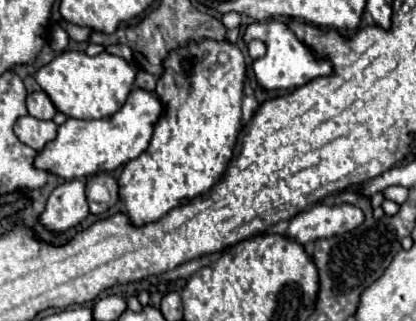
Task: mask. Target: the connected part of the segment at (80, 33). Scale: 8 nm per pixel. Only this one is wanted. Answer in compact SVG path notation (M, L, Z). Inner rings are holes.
M61 21L61 27L67 31L67 35L73 41L87 41L89 39L89 33L91 33L89 27L79 27L79 25L73 25L69 21Z

